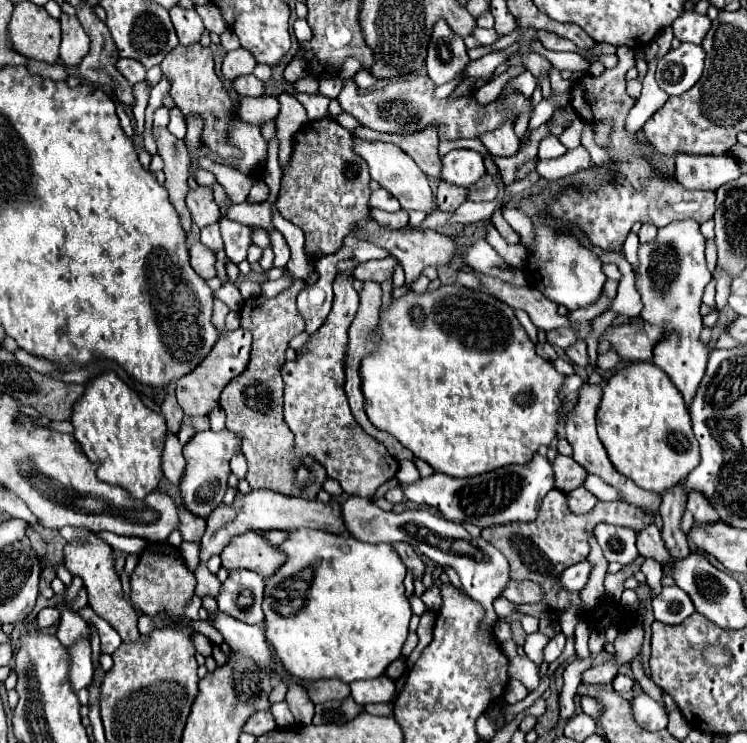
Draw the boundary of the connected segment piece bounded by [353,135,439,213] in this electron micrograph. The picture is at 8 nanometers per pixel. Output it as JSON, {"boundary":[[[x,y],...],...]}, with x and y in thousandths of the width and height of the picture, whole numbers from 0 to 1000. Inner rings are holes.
{"boundary":[[[473,182],[473,203],[491,217],[494,222],[494,233],[497,241],[505,244],[513,254],[518,254],[534,273],[539,281],[558,281],[566,287],[580,287],[588,281],[585,268],[580,265],[580,257],[574,252],[572,236],[556,222],[556,217],[550,217],[550,211],[545,211],[545,206],[539,206],[539,201],[534,201],[531,195],[523,192],[513,192],[513,190],[491,190],[483,187],[478,182]]]}

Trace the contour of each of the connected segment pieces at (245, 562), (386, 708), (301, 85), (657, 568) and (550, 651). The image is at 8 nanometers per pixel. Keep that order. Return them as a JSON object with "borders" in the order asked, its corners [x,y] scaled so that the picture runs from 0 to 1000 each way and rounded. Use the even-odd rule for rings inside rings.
{"borders":[[[[331,715],[320,723],[312,723],[307,734],[296,742],[296,760],[304,769],[333,766],[355,779],[363,777],[373,766],[373,760],[379,760],[379,755],[379,744],[373,744],[344,715]]],[[[521,943],[521,946],[502,946],[502,949],[491,949],[489,957],[497,960],[497,962],[526,962],[526,943]]],[[[412,101],[406,106],[399,108],[394,112],[394,118],[400,125],[410,125],[415,128],[428,128],[426,124],[427,110],[422,104]]],[[[863,752],[858,760],[858,769],[866,777],[866,787],[871,790],[871,803],[877,803],[885,795],[885,777],[888,777],[888,766],[877,752]]],[[[746,852],[735,865],[732,865],[732,871],[730,871],[730,882],[727,882],[727,887],[732,890],[732,892],[740,892],[748,882],[751,882],[751,876],[754,876],[754,871],[756,871],[756,855],[754,852]]]]}

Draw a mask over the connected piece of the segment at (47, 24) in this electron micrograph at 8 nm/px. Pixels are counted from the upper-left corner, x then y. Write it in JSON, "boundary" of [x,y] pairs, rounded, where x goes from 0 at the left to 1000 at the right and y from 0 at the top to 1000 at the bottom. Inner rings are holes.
{"boundary":[[[39,1],[23,4],[17,9],[9,47],[15,66],[25,74],[58,85],[76,85],[82,39],[79,28],[71,26],[60,9]]]}

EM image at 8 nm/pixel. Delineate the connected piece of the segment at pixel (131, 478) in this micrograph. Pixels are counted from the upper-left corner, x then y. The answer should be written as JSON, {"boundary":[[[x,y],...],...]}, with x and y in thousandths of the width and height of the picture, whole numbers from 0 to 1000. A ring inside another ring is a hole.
{"boundary":[[[141,502],[116,518],[111,534],[98,548],[95,569],[100,575],[100,591],[130,626],[130,642],[135,647],[165,655],[178,672],[191,672],[210,658],[218,642],[216,610],[218,588],[224,588],[221,567],[213,556],[197,550],[186,532],[154,502]]]}

